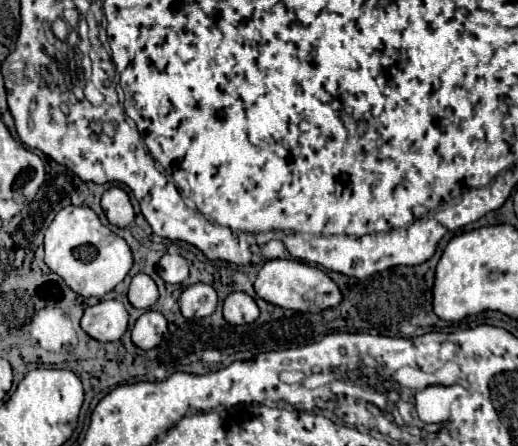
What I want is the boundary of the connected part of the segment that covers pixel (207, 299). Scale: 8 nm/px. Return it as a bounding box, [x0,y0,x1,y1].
[180,284,216,318]

